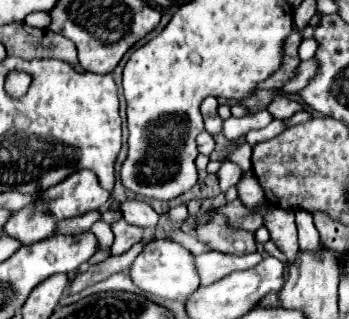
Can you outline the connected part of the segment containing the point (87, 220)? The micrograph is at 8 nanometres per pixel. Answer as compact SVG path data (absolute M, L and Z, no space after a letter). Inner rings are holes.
M96 210L92 212L84 212L82 216L74 216L74 218L68 218L68 220L60 220L56 224L56 230L54 234L64 234L64 236L76 236L80 232L86 232L90 230L90 226L100 220L100 214Z

